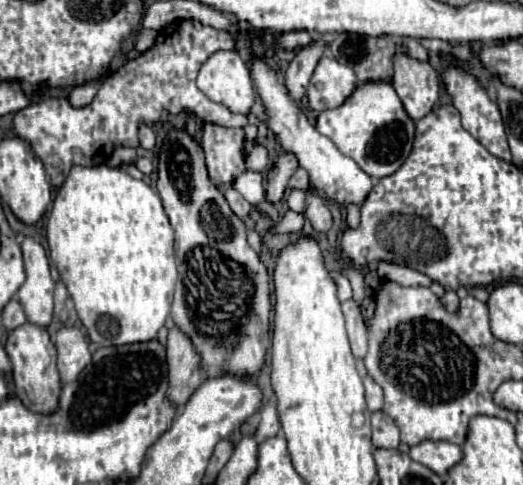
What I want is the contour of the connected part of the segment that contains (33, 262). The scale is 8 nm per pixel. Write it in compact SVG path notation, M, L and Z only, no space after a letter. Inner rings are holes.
M26 237L22 241L22 253L24 253L26 281L16 295L28 321L46 329L52 323L52 309L54 309L52 303L54 281L50 277L48 257L42 245L32 237Z

